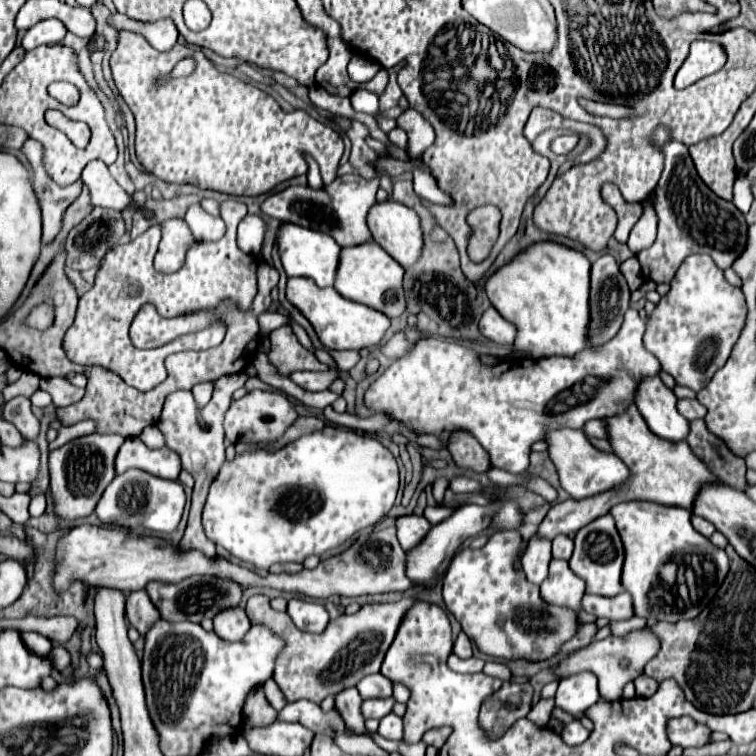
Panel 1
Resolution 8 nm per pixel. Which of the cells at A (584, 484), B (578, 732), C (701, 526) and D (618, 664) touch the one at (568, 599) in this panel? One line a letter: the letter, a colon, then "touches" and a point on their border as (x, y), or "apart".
A: apart
B: apart
C: apart
D: apart

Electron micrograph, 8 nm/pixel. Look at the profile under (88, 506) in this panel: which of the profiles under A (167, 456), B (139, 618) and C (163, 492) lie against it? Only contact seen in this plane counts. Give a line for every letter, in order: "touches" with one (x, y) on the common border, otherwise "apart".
A: touches (116, 456)
B: apart
C: touches (103, 493)

